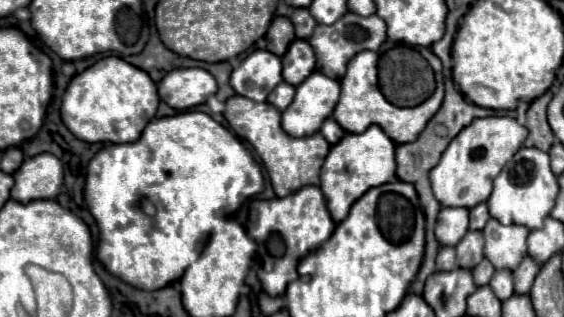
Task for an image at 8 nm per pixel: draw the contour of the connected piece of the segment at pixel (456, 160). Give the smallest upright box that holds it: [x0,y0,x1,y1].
[429,117,527,207]

